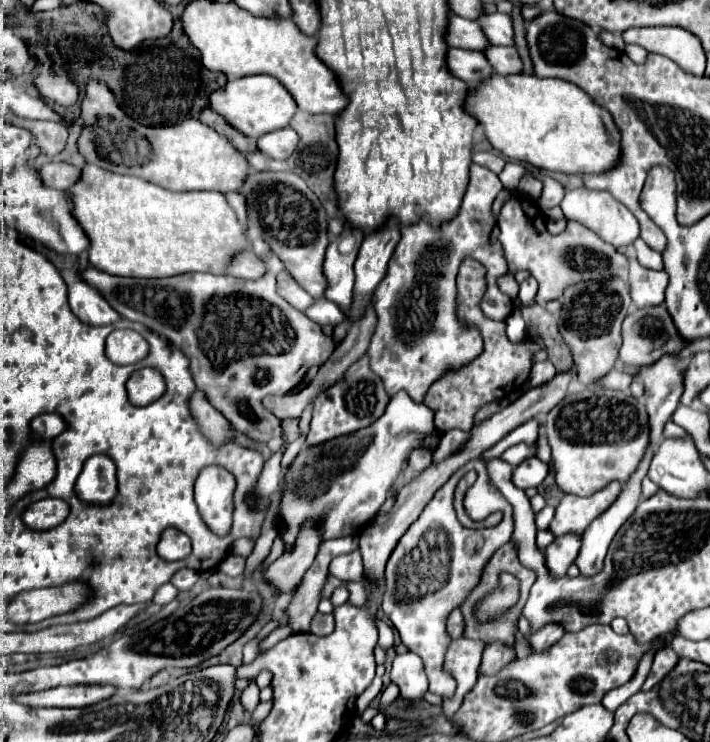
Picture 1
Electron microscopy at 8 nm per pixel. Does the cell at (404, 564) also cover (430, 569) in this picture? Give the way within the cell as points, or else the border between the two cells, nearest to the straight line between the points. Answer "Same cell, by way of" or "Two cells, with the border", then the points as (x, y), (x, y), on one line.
Same cell, by way of (417, 568)

